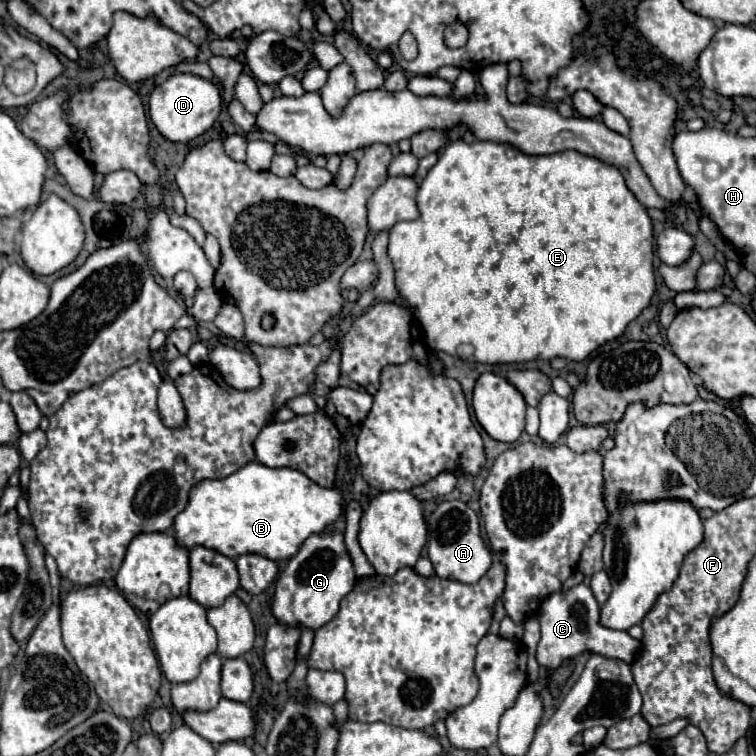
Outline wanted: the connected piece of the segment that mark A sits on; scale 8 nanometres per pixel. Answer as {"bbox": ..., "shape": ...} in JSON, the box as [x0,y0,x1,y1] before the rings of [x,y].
{"bbox":[428,500,492,584],"shape":[[[460,500],[440,502],[428,518],[428,558],[440,578],[454,578],[466,584],[478,582],[492,564],[492,554],[482,540],[480,522],[472,508]]]}

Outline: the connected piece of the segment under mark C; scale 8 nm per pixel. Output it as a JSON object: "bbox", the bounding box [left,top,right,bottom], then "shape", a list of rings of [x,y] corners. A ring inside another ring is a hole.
{"bbox":[536,584,640,674],"shape":[[[576,584],[568,588],[566,592],[550,594],[540,606],[538,622],[542,628],[542,636],[540,636],[538,650],[536,650],[536,660],[538,660],[538,666],[546,674],[552,674],[564,660],[578,656],[586,650],[594,654],[602,654],[606,658],[624,660],[628,664],[636,658],[640,650],[640,642],[630,638],[626,632],[610,630],[600,624],[600,606],[586,584]]]}

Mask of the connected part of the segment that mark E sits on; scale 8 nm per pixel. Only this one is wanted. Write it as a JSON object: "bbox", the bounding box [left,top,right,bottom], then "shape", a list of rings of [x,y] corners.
{"bbox":[388,140,654,364],"shape":[[[462,140],[446,146],[444,154],[430,168],[418,190],[420,218],[398,222],[390,230],[388,256],[396,270],[396,288],[400,296],[412,308],[416,320],[420,322],[426,342],[432,350],[442,350],[450,356],[460,356],[468,362],[482,364],[512,364],[530,360],[552,360],[566,358],[582,362],[604,342],[618,338],[626,326],[640,316],[640,312],[650,304],[654,296],[654,250],[652,250],[652,222],[644,206],[626,188],[622,174],[596,158],[578,154],[576,150],[566,150],[550,156],[526,156],[520,150],[498,144],[476,140],[464,144]]]}

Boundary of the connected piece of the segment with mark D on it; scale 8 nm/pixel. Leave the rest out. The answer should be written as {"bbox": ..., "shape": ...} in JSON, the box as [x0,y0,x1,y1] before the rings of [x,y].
{"bbox":[148,74,222,144],"shape":[[[172,74],[166,82],[152,90],[148,110],[154,126],[166,140],[188,144],[212,128],[222,110],[222,98],[218,86],[210,80],[198,78],[194,74]]]}

